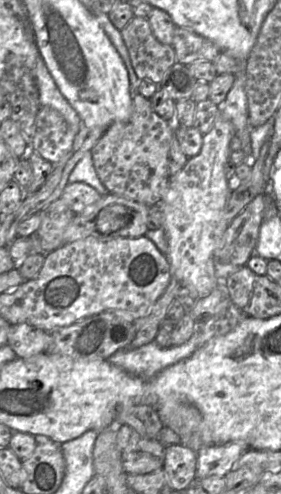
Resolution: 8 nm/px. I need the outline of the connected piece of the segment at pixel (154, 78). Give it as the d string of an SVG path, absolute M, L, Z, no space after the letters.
M135 16L121 35L137 77L160 86L166 72L177 62L173 46L160 43L143 17Z

